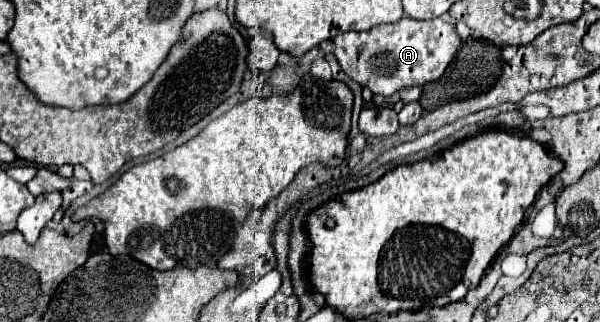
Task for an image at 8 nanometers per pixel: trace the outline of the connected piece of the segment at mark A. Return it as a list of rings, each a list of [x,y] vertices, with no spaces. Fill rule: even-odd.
[[[402,17],[398,23],[382,23],[368,31],[336,35],[334,55],[350,79],[376,95],[388,97],[404,87],[422,87],[436,81],[454,59],[460,43],[454,25],[440,17],[430,21]]]

